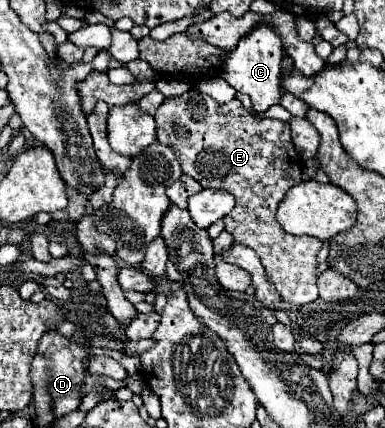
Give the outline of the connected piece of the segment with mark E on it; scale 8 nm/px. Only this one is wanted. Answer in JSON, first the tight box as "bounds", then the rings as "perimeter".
{"bounds":[155,88,323,304],"perimeter":[[[191,88],[189,92],[167,98],[159,110],[155,112],[157,122],[157,140],[169,148],[173,148],[183,174],[195,178],[201,182],[203,188],[223,188],[229,194],[235,196],[237,204],[235,208],[223,218],[225,230],[233,234],[233,242],[249,246],[257,252],[267,278],[275,286],[277,294],[291,304],[307,304],[319,298],[317,294],[317,252],[321,250],[323,242],[319,238],[311,236],[291,236],[275,220],[275,212],[279,202],[283,200],[285,192],[301,182],[303,174],[303,158],[295,152],[295,146],[291,142],[291,130],[287,122],[271,120],[271,118],[259,118],[243,108],[243,104],[235,98],[227,104],[215,102],[211,96],[199,92],[197,88]]]}

